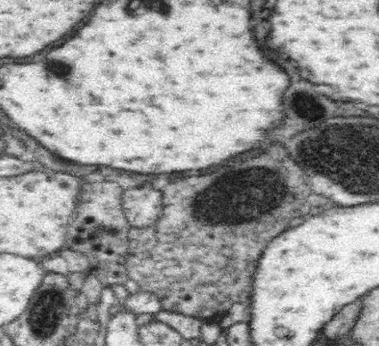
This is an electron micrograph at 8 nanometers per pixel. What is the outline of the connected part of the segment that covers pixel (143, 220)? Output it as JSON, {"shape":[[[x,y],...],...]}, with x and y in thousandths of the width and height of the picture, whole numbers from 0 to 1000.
{"shape":[[[398,535],[348,540],[322,555],[322,601],[340,645],[356,656],[393,656],[435,613],[435,569]]]}

